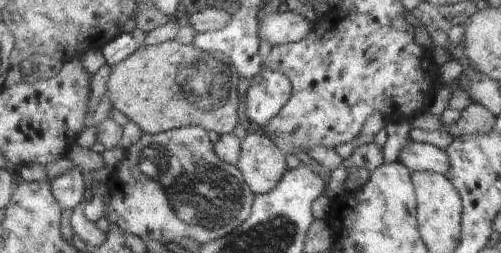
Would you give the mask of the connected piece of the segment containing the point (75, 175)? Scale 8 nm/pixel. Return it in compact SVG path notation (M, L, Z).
M76 168L56 177L51 183L52 191L63 209L76 209L89 198L89 188L84 175Z

